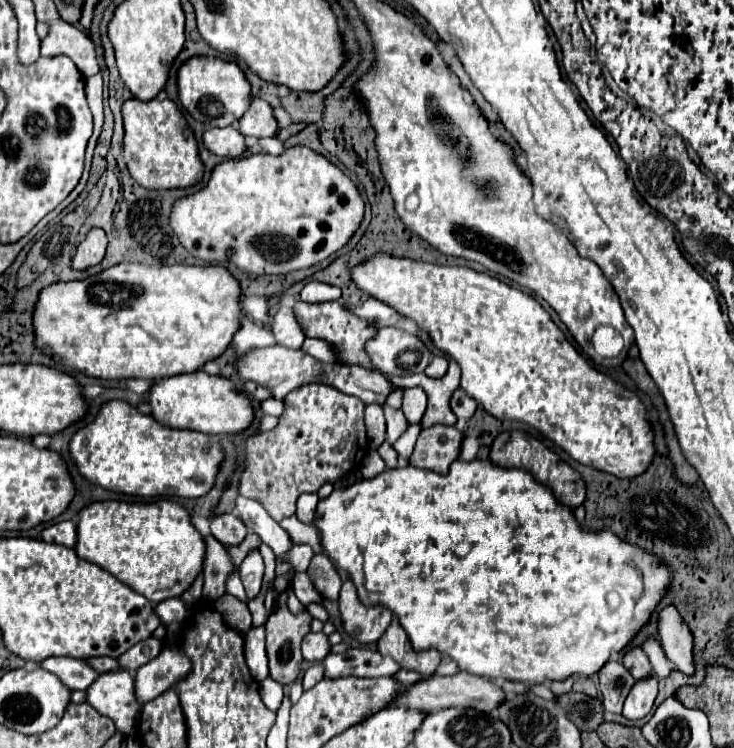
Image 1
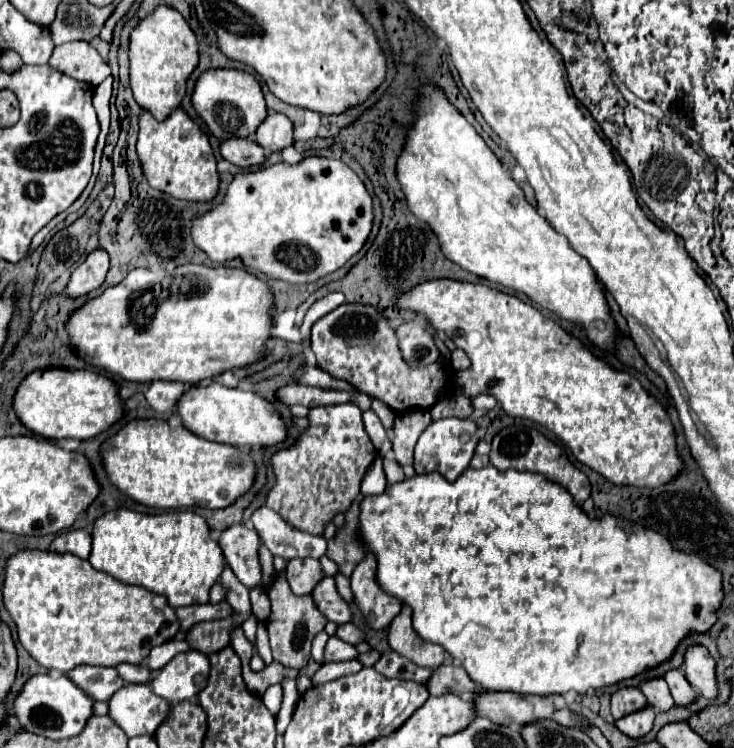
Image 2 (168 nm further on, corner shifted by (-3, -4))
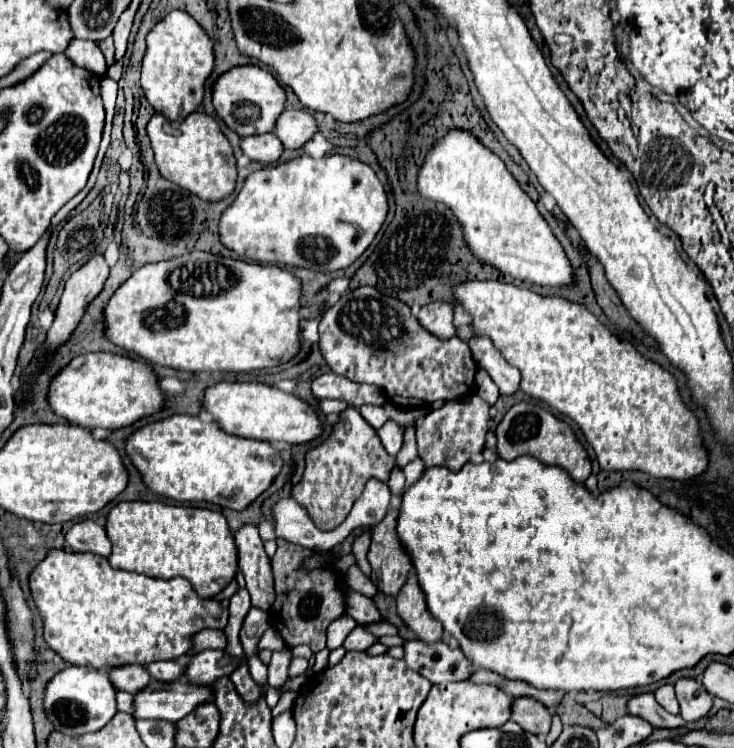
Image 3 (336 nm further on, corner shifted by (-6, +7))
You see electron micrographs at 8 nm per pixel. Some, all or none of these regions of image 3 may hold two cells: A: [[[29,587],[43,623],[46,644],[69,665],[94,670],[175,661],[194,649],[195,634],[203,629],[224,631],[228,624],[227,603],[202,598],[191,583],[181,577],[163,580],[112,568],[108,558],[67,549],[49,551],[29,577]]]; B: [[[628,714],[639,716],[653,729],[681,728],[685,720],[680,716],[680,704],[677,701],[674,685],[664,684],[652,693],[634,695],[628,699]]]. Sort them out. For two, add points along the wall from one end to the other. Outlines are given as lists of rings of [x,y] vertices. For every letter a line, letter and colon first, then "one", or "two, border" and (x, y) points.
A: one
B: two, border (654, 694), (656, 701), (671, 714), (679, 715)

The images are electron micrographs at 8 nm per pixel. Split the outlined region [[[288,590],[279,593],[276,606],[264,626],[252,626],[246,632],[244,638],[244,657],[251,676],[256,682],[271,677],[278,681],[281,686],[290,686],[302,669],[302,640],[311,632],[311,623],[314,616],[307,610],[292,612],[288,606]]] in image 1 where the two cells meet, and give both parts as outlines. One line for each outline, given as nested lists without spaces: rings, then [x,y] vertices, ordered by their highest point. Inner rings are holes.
[[[288,590],[279,593],[277,596],[276,606],[269,618],[264,623],[266,653],[270,677],[278,681],[281,686],[290,686],[302,669],[302,640],[311,632],[311,623],[314,616],[307,610],[292,612],[288,606]]]
[[[252,626],[244,638],[244,657],[251,676],[256,682],[270,676],[266,653],[264,626]]]

